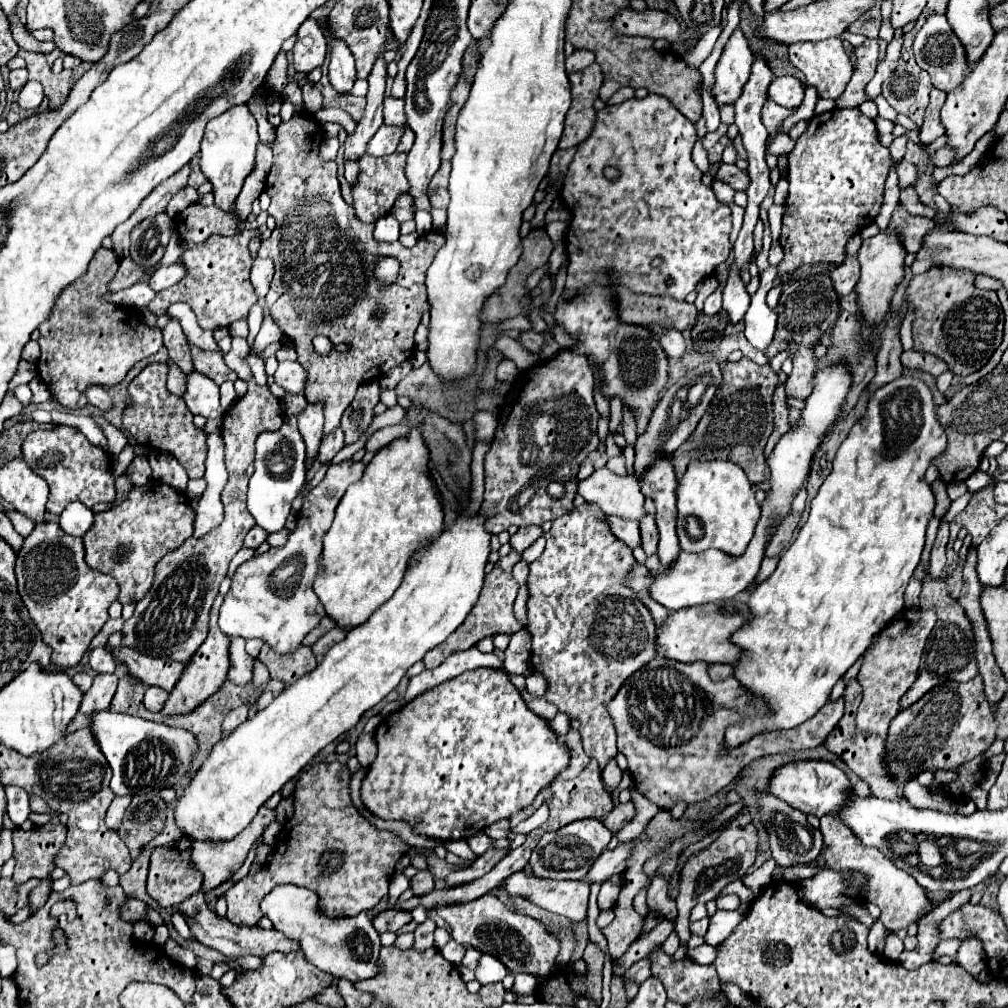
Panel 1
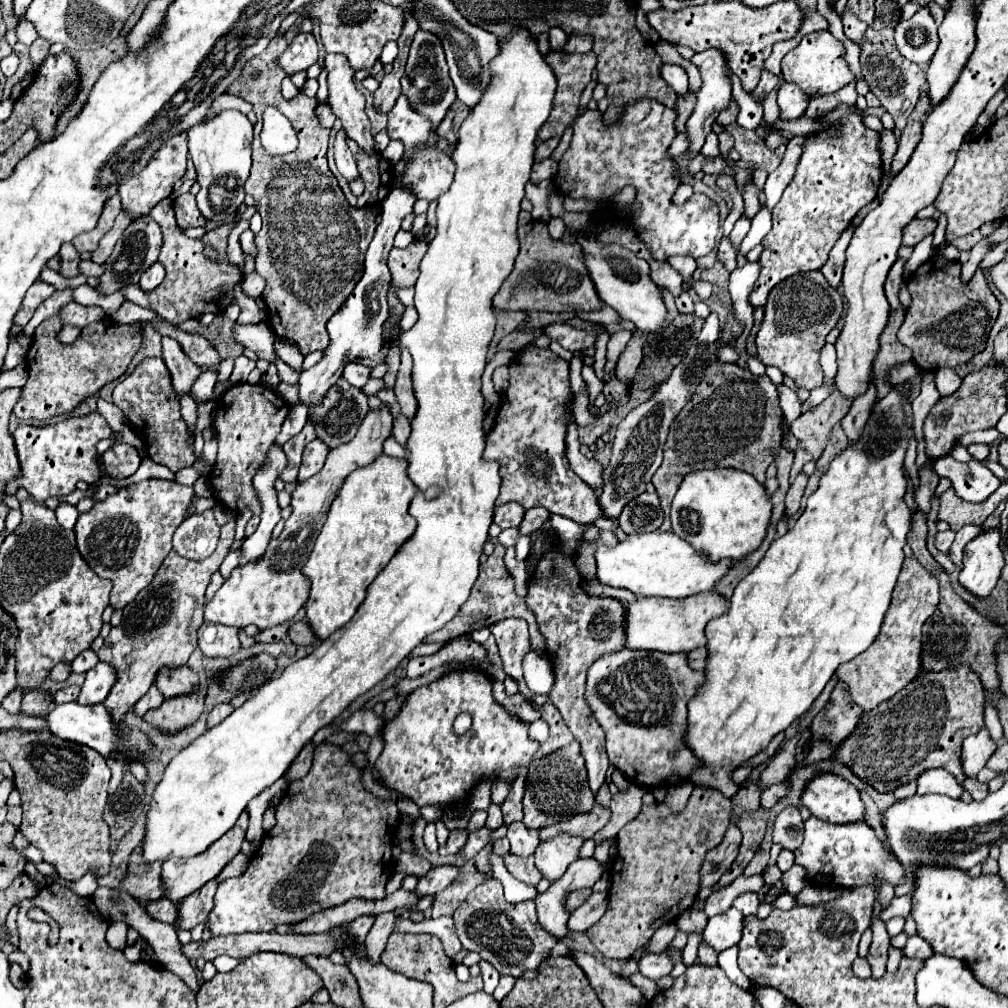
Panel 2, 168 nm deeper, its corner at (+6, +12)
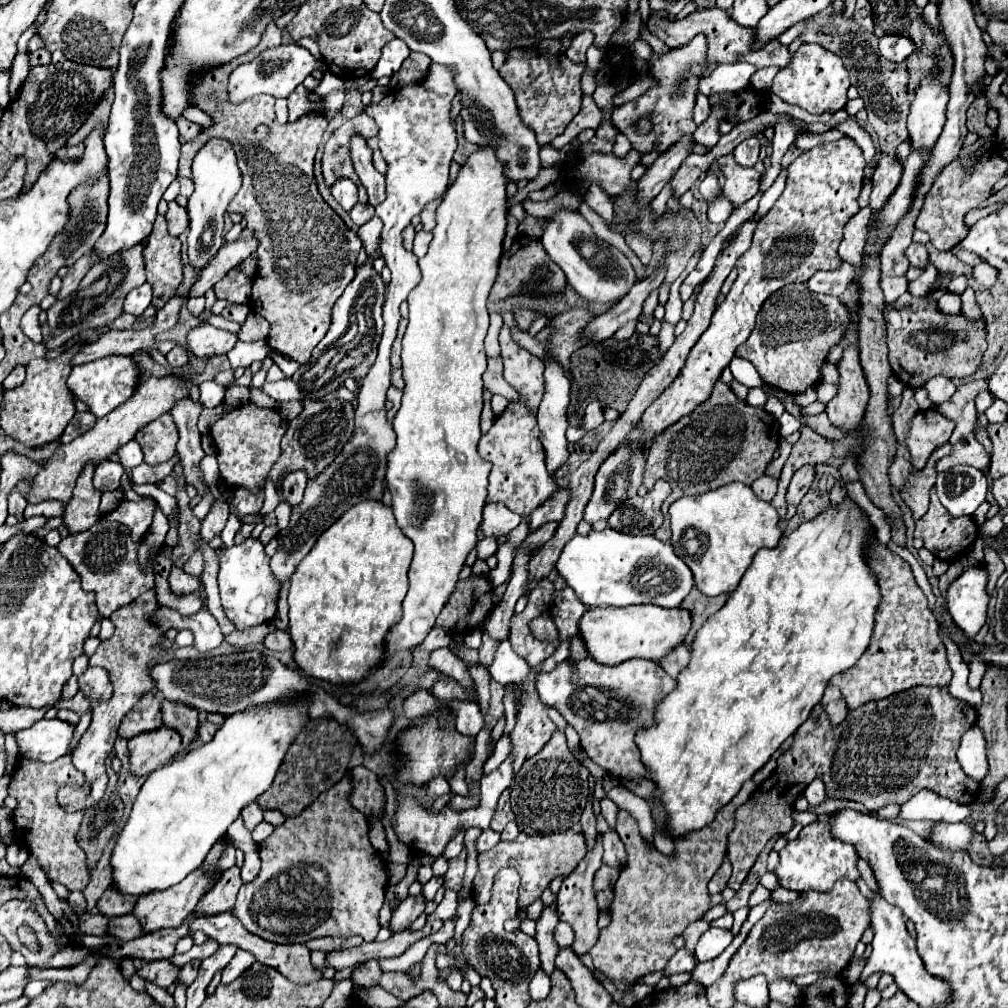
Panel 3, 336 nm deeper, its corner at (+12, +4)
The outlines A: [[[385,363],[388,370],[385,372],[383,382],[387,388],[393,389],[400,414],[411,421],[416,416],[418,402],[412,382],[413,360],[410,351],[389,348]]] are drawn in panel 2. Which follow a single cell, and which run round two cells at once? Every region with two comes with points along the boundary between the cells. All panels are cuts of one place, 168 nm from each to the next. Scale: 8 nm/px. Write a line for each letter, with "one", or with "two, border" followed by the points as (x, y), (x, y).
A: two, border (401, 351), (400, 363), (392, 387)

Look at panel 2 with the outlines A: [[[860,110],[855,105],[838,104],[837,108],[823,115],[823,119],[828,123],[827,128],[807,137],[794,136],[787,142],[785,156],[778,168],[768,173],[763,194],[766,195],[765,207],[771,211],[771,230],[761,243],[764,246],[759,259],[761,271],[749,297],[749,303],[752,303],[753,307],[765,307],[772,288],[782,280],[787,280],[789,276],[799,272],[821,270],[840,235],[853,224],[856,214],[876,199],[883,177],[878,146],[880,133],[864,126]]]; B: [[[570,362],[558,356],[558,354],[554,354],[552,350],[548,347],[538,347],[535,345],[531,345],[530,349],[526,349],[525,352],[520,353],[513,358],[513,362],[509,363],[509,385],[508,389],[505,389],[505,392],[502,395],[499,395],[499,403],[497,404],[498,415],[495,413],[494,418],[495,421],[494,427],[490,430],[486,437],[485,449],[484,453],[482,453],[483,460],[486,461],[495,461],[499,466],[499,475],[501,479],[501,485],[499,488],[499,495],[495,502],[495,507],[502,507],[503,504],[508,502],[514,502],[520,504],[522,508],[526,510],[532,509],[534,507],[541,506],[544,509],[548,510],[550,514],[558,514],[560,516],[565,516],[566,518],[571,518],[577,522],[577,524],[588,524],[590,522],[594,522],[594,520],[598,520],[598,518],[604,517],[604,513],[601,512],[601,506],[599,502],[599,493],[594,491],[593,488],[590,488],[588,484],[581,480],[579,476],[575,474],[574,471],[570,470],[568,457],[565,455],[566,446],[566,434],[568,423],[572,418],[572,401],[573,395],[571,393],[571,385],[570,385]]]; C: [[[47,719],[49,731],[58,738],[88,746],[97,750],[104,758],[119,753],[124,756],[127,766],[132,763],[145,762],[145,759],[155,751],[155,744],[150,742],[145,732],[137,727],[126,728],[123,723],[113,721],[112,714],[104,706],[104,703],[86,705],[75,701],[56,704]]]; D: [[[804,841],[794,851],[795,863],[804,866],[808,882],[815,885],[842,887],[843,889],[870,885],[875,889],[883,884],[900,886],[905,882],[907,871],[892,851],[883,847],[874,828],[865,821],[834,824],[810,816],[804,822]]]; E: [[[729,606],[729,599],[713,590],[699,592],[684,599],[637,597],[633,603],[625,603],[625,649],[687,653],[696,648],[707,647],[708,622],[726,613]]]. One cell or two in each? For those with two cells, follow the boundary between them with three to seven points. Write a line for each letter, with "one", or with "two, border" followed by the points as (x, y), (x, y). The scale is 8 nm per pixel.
A: two, border (806, 137), (801, 145), (793, 176), (783, 188), (771, 211)
B: one
C: one
D: one
E: one

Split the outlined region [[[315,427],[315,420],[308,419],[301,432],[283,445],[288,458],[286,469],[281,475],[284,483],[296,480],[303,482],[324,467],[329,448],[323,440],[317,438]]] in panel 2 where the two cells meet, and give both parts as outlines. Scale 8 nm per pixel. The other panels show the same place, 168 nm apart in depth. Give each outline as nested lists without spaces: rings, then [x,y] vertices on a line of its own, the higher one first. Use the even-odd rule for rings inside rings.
[[[308,419],[301,432],[296,436],[290,438],[288,442],[283,445],[284,452],[287,454],[288,464],[286,469],[282,472],[281,480],[284,483],[294,482],[297,480],[299,468],[302,464],[302,454],[304,448],[312,439],[317,439],[316,423],[314,419]]]
[[[320,438],[312,439],[303,450],[302,464],[299,468],[297,480],[303,482],[314,476],[324,467],[329,452],[328,446]]]

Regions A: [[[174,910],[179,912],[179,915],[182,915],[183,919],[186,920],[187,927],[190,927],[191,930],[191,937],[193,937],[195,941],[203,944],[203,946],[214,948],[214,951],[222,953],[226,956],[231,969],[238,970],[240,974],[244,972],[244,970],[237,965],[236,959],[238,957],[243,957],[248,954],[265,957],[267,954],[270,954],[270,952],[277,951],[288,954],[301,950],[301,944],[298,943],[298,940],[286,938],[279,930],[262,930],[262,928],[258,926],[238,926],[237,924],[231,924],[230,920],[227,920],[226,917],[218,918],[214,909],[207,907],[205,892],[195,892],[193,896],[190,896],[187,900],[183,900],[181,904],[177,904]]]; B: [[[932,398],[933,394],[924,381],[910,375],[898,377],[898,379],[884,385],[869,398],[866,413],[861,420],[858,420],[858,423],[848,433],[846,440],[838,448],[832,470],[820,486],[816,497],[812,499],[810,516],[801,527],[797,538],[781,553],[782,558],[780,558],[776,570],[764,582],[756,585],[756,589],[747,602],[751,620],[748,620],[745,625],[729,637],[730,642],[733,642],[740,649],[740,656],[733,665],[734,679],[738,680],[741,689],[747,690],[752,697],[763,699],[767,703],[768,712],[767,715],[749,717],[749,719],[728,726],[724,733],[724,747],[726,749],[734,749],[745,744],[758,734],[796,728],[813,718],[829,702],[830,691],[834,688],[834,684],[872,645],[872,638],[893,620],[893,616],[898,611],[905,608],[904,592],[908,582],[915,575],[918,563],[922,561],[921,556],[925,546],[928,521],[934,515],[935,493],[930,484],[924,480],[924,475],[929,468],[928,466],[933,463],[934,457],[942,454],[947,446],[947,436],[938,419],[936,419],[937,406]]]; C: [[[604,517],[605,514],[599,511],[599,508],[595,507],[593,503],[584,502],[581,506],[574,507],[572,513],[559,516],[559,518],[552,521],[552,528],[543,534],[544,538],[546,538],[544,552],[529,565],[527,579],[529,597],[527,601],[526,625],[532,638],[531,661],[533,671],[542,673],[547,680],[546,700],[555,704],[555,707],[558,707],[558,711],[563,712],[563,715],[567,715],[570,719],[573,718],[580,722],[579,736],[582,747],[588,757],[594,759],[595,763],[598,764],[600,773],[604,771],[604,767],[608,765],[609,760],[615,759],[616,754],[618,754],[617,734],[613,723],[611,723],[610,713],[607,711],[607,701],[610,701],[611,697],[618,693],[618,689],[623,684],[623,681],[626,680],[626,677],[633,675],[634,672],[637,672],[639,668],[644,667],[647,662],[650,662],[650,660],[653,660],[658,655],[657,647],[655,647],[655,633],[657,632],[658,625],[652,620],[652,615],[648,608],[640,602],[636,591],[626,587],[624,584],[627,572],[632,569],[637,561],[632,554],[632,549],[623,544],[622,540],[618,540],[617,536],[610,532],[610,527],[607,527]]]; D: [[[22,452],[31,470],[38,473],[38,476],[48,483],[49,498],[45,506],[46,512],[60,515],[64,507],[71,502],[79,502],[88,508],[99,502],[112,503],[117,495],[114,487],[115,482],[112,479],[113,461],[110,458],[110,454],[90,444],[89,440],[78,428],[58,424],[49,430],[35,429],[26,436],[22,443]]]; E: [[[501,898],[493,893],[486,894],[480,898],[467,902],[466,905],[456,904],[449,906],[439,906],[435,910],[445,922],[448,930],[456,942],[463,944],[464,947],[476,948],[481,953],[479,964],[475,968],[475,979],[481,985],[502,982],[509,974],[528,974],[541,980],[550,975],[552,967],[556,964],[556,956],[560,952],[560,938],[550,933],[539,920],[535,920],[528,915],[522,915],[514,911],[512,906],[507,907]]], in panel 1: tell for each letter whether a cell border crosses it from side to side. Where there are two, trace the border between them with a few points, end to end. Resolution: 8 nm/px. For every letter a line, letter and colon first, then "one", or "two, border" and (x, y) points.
A: one
B: one
C: one
D: one
E: two, border (481, 954), (489, 953), (493, 955), (509, 972)

